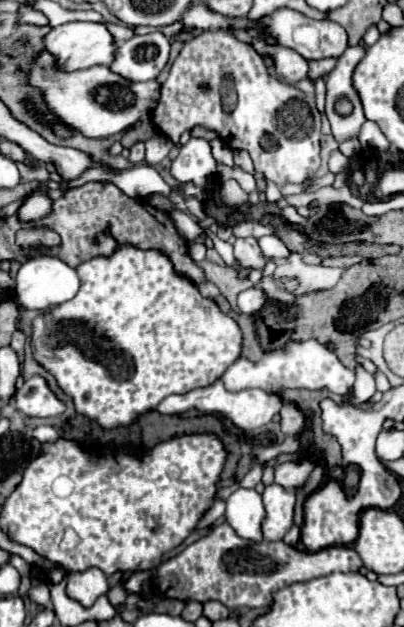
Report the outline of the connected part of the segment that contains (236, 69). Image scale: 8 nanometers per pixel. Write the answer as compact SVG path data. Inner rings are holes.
M203 32L191 40L183 42L179 56L173 60L169 78L161 86L161 96L157 106L151 112L151 120L159 134L167 136L173 144L179 144L183 132L193 130L195 126L203 126L219 134L219 138L231 150L247 150L255 170L263 172L267 180L277 186L283 184L299 184L305 178L313 176L321 164L319 158L319 138L321 138L321 114L315 106L315 96L301 92L297 86L289 86L269 74L265 62L259 58L255 48L247 42L239 42L235 36L227 36L223 32ZM231 76L237 90L237 106L233 112L225 112L221 104L221 84L223 78Z

